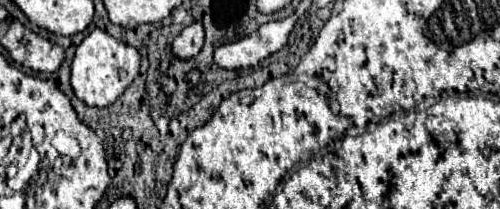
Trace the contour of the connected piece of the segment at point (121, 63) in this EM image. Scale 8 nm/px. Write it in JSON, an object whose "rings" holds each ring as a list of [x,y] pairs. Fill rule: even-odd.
{"rings":[[[92,29],[84,37],[84,41],[76,47],[70,83],[72,83],[74,95],[82,103],[86,103],[88,107],[100,107],[102,109],[102,107],[112,105],[126,91],[126,87],[134,81],[138,71],[140,71],[140,53],[134,47],[116,41],[110,33],[106,33],[102,29]],[[118,69],[126,71],[124,79],[118,77]]]}

